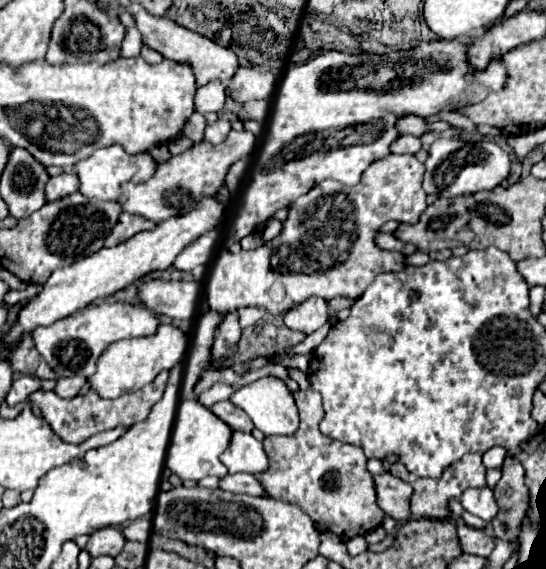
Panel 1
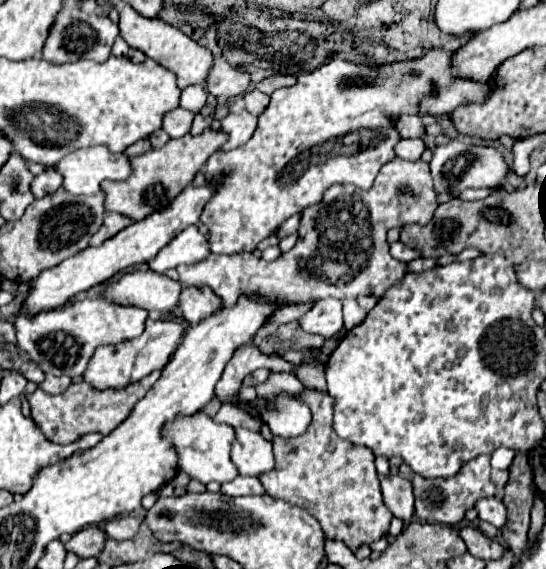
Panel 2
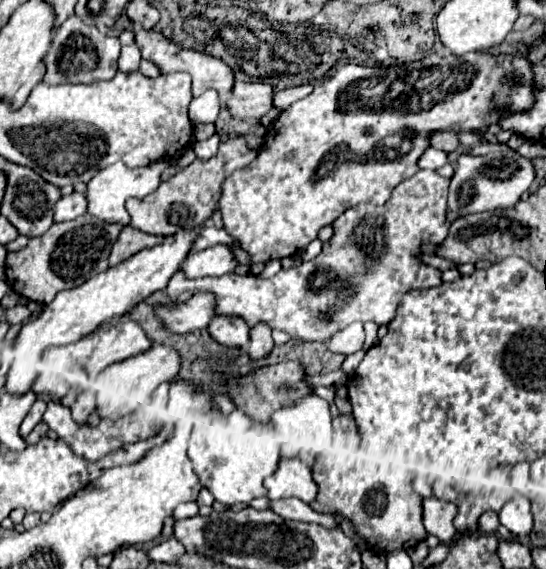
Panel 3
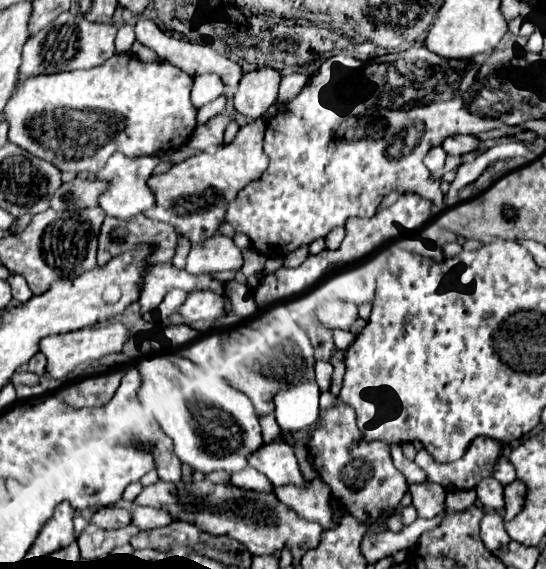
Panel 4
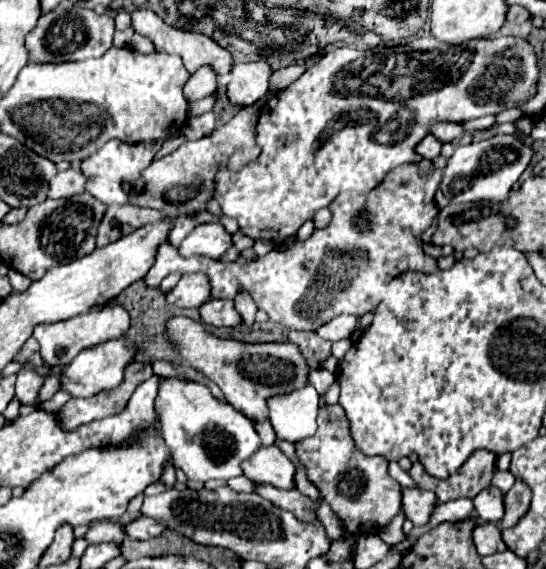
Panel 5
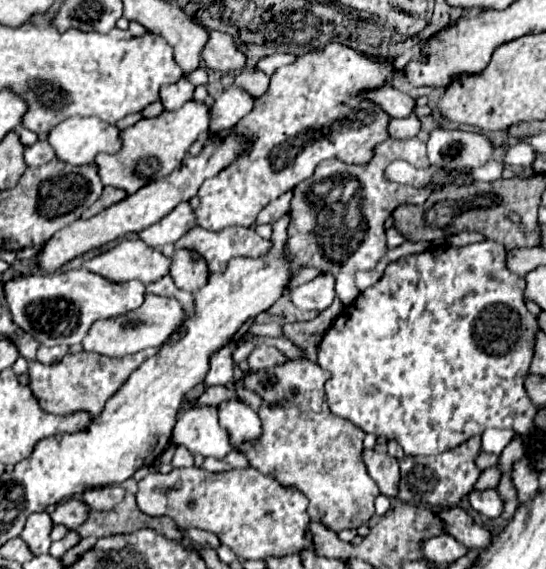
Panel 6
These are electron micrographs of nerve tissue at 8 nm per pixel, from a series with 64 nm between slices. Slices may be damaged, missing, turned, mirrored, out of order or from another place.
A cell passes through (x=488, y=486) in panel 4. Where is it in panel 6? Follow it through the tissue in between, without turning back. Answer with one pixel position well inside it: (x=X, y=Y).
(x=487, y=503)

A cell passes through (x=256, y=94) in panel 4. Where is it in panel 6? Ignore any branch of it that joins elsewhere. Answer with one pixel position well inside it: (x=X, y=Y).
(x=219, y=54)

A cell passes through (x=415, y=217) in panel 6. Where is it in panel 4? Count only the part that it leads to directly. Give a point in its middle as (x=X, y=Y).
(x=529, y=212)

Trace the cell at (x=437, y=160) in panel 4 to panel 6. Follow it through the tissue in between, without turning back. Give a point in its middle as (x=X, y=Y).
(x=408, y=128)

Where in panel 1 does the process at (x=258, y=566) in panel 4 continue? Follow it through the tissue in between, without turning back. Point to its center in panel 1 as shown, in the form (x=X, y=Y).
(x=228, y=567)

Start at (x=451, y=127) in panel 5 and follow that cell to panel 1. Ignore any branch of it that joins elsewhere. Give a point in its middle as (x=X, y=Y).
(x=408, y=125)

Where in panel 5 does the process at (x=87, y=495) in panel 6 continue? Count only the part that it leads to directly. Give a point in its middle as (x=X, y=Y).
(x=144, y=528)

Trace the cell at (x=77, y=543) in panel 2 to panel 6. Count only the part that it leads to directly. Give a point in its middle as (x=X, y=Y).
(x=70, y=513)

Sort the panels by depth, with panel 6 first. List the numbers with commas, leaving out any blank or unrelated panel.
6, 2, 1, 3, 5, 4

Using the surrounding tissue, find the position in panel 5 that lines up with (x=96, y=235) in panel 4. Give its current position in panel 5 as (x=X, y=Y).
(x=95, y=224)

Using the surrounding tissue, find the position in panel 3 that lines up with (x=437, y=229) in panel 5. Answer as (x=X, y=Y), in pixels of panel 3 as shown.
(x=450, y=242)

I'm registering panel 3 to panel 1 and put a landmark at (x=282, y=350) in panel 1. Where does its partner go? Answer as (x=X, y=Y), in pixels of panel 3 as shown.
(x=317, y=371)

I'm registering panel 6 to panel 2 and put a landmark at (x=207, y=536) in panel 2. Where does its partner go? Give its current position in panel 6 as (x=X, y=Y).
(x=196, y=510)

